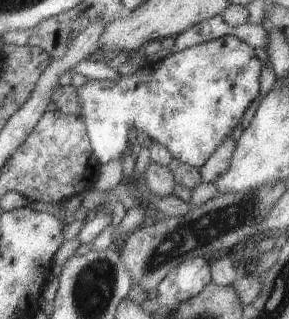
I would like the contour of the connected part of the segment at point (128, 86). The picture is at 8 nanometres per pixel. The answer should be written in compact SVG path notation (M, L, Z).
M224 35L172 54L160 55L133 74L119 75L113 80L86 78L83 85L75 88L75 94L79 102L79 117L84 120L98 162L104 165L111 160L123 159L129 152L132 136L142 133L151 142L163 146L172 158L194 168L201 168L215 148L231 136L231 131L240 122L247 106L259 96L259 72L262 64L253 49L233 35Z

